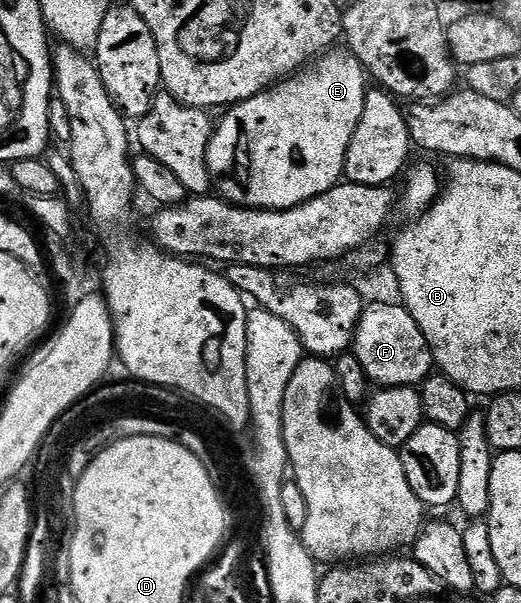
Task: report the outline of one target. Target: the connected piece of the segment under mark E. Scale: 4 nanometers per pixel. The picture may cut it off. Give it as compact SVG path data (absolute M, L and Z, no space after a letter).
M328 51L303 66L294 75L274 84L262 93L251 97L247 101L240 101L238 105L230 106L223 117L223 122L214 126L211 142L207 148L207 170L211 176L214 192L224 201L233 205L243 206L244 209L292 209L325 191L340 184L345 167L345 155L349 151L349 143L353 139L353 131L357 131L357 123L361 123L361 111L365 111L365 99L369 88L369 77L363 64L349 51L335 53Z

